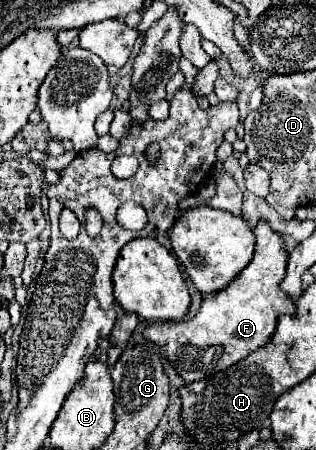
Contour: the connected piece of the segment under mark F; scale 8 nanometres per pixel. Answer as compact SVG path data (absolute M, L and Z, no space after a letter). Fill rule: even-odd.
M264 219L258 221L256 249L250 265L240 273L234 283L214 295L206 295L200 311L190 321L164 321L152 323L144 329L146 339L164 347L170 365L182 375L186 383L194 383L210 377L212 373L224 371L234 363L248 357L248 353L268 343L276 331L280 315L294 315L296 305L280 289L286 277L288 251L286 243Z

